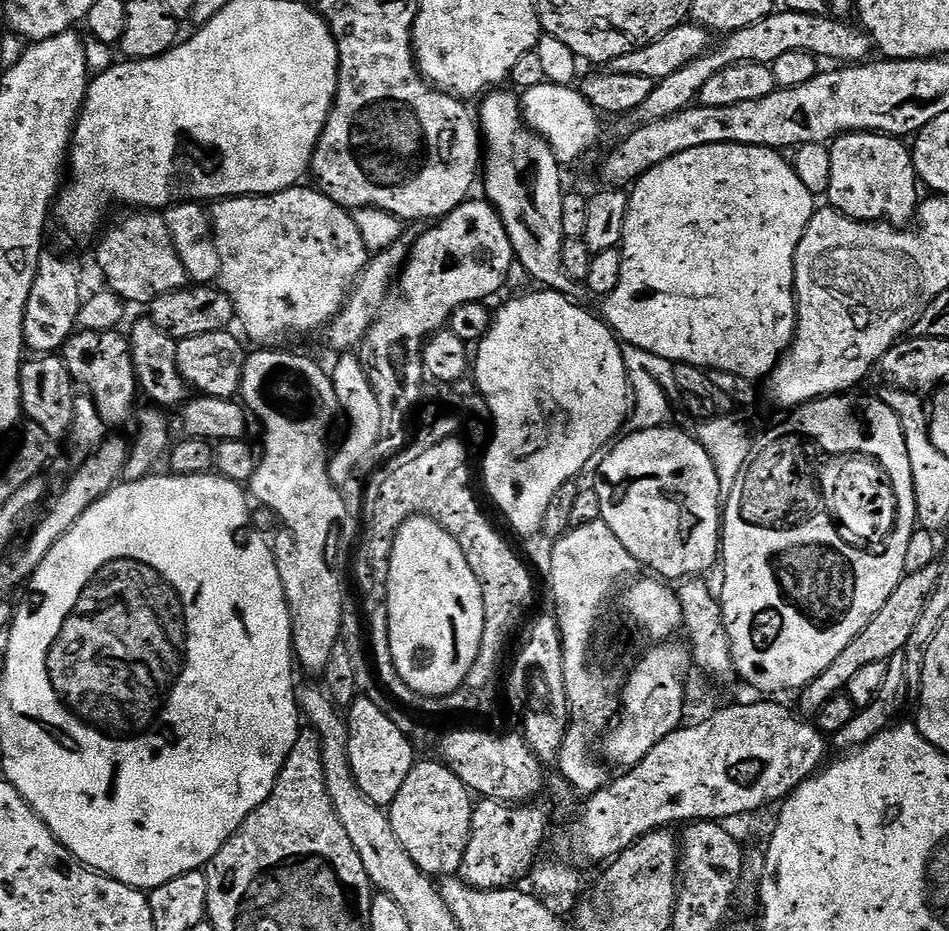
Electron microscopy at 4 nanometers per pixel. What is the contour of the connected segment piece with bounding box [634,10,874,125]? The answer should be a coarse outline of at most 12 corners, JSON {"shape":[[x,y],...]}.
{"shape":[[777,10],[657,80],[637,125],[678,114],[735,64],[790,50],[863,64],[874,41],[835,15]]}

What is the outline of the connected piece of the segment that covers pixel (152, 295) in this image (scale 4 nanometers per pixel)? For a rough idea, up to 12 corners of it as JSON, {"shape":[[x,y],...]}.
{"shape":[[140,210],[103,233],[105,285],[148,306],[189,287],[163,215]]}

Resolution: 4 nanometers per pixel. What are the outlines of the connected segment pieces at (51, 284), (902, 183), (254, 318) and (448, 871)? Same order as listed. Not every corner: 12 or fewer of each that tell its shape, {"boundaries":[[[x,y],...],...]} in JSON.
{"boundaries":[[[45,255],[24,315],[32,354],[56,354],[77,331],[80,276]],[[883,132],[830,144],[827,203],[899,229],[922,185],[909,145]],[[315,187],[210,208],[260,346],[327,329],[370,259]],[[436,760],[413,763],[387,809],[406,854],[452,878],[473,793]]]}

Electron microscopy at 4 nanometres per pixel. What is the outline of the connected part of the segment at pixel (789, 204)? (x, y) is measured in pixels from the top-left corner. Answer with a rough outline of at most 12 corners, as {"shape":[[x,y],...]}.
{"shape":[[698,146],[631,185],[602,312],[743,376],[796,339],[818,211],[777,149]]}

